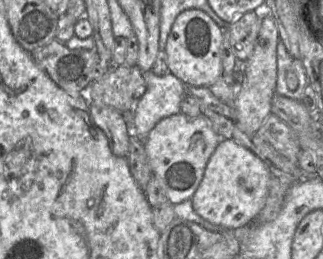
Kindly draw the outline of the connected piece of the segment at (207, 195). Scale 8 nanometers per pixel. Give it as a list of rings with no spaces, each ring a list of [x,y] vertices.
[[[223,139],[211,155],[202,181],[191,198],[194,211],[205,220],[236,229],[249,224],[265,205],[272,172],[270,165],[250,149]]]

